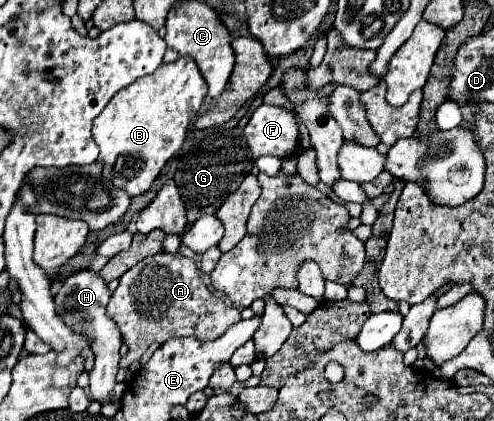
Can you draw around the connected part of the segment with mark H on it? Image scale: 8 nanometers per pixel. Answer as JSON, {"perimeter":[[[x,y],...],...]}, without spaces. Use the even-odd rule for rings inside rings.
{"perimeter":[[[83,269],[77,271],[73,275],[69,275],[61,289],[55,295],[55,309],[57,315],[65,321],[67,327],[71,327],[71,331],[85,335],[85,337],[93,337],[93,353],[95,353],[95,367],[89,373],[91,375],[91,383],[89,383],[89,391],[93,395],[95,401],[107,401],[111,389],[115,387],[115,375],[119,371],[119,347],[121,347],[121,333],[117,323],[107,315],[107,303],[111,299],[111,291],[107,287],[107,283],[103,281],[103,277],[99,277],[99,273]]]}

